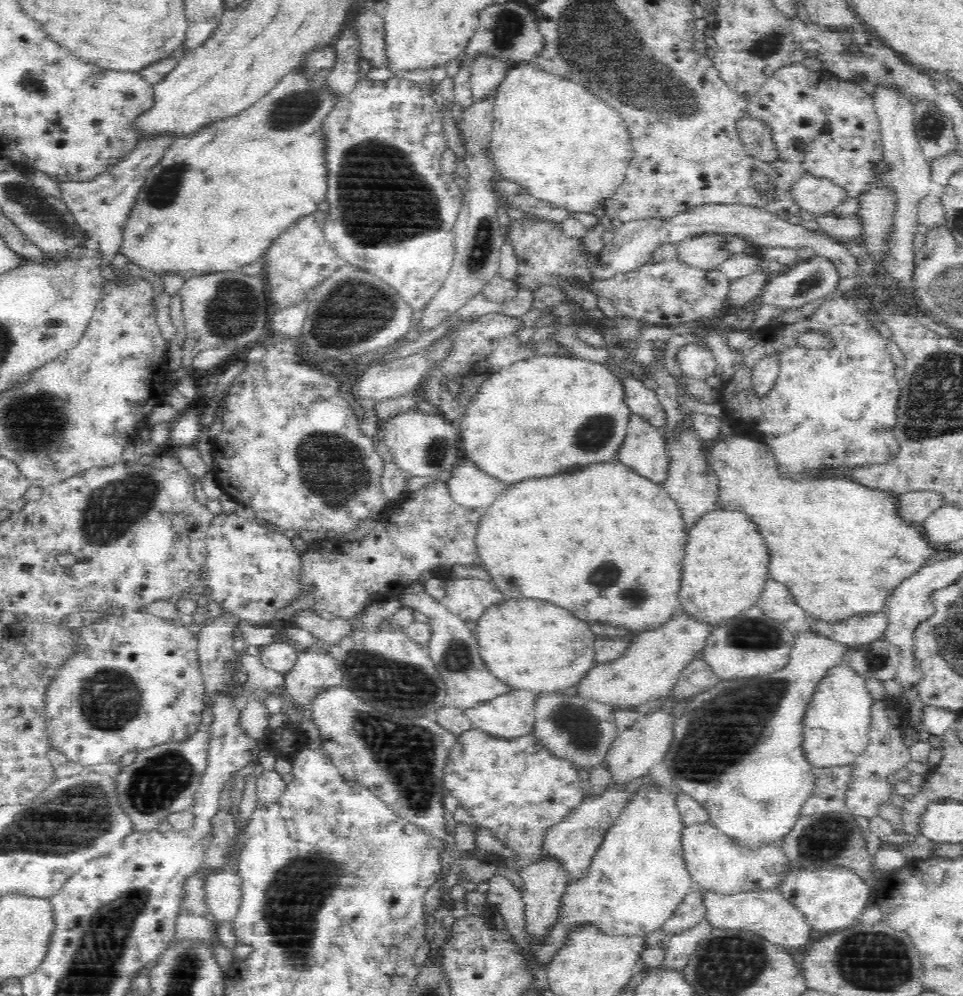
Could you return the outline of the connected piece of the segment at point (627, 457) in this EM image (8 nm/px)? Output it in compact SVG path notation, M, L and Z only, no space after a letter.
M631 413L626 438L616 460L632 467L640 476L663 484L667 480L669 458L661 430Z

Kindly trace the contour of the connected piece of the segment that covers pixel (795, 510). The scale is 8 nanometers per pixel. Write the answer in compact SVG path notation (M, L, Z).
M737 433L708 448L707 456L719 478L718 503L732 507L740 504L744 512L748 512L752 520L760 524L760 532L764 532L770 548L772 578L792 590L796 604L806 611L807 616L838 623L854 616L878 614L887 607L888 597L894 588L918 572L928 560L938 556L938 550L924 538L921 526L900 515L899 499L894 493L870 488L835 473L820 475L819 478L824 480L801 479L808 484L780 480L779 472L774 472L773 458L762 456L760 444L752 444L750 437Z

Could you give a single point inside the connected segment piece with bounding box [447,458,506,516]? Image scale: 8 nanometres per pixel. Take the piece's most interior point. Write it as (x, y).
(472, 487)

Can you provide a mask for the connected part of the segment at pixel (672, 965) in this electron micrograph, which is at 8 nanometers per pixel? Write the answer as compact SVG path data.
M703 918L693 928L673 934L662 943L667 950L664 960L659 962L658 966L648 966L646 968L646 964L642 961L642 956L640 956L640 962L636 964L636 968L638 968L636 976L640 978L640 974L648 976L652 972L662 972L662 970L682 972L684 965L688 962L688 956L692 954L693 948L698 946L698 942L703 937L706 938L712 932L712 928L713 926L709 924L709 921Z

